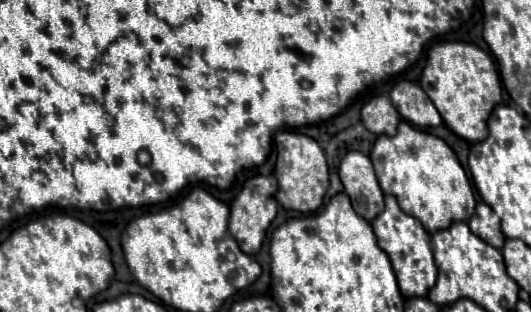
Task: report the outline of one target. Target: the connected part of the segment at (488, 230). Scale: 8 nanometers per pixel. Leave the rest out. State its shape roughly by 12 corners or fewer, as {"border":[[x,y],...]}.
{"border":[[486,203],[476,205],[468,225],[488,245],[502,249],[500,219]]}

